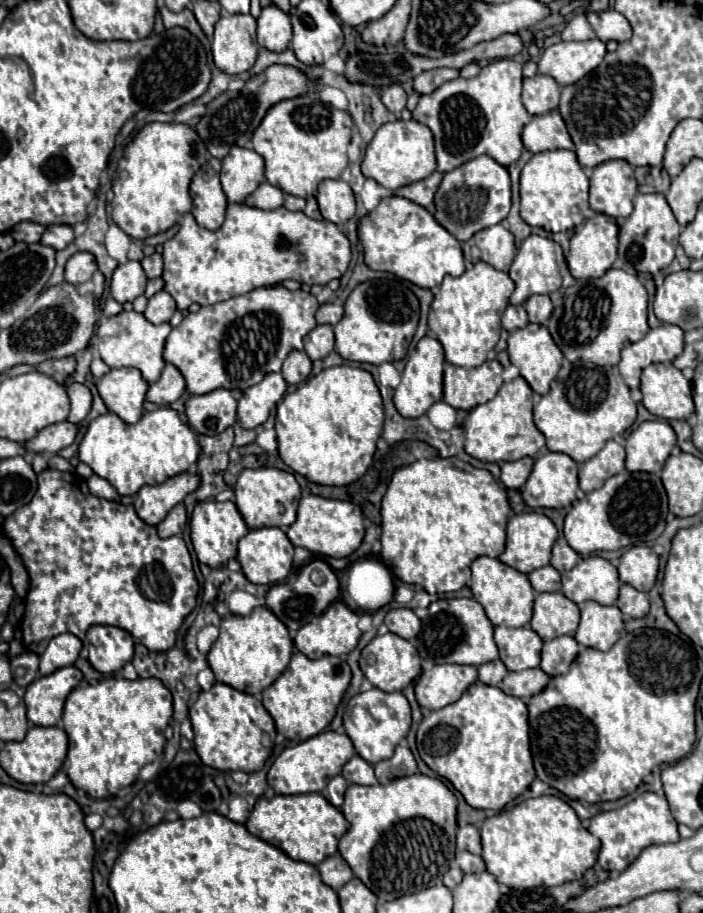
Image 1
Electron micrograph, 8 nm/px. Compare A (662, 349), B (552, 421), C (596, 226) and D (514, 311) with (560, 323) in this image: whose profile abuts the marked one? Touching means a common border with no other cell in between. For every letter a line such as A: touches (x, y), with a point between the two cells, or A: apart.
A: touches (631, 342)
B: touches (590, 362)
C: touches (597, 276)
D: apart

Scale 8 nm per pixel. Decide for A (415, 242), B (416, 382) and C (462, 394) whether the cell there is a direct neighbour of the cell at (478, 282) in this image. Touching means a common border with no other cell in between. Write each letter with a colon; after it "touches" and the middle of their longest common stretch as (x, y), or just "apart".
A: touches (451, 275)
B: touches (440, 344)
C: touches (465, 366)

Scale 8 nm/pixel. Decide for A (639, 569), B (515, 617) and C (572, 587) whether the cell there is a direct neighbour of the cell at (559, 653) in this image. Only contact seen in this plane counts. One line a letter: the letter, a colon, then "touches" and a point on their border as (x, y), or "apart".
A: apart
B: apart
C: apart

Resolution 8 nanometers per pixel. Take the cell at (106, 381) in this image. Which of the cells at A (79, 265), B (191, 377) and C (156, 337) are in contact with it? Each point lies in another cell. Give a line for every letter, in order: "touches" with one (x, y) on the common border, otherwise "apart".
A: apart
B: apart
C: touches (134, 368)

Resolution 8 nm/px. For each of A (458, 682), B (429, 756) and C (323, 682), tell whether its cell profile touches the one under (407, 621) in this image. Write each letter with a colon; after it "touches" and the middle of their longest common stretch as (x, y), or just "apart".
A: apart
B: apart
C: apart

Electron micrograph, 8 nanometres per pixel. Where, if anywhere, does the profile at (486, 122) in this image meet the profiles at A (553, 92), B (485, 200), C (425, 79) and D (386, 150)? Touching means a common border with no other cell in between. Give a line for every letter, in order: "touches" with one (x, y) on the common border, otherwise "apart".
A: touches (522, 101)
B: touches (478, 156)
C: touches (439, 86)
D: touches (432, 138)

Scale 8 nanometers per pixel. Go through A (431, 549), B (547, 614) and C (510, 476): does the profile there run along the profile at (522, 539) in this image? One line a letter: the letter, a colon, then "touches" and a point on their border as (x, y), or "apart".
A: touches (505, 534)
B: apart
C: apart

